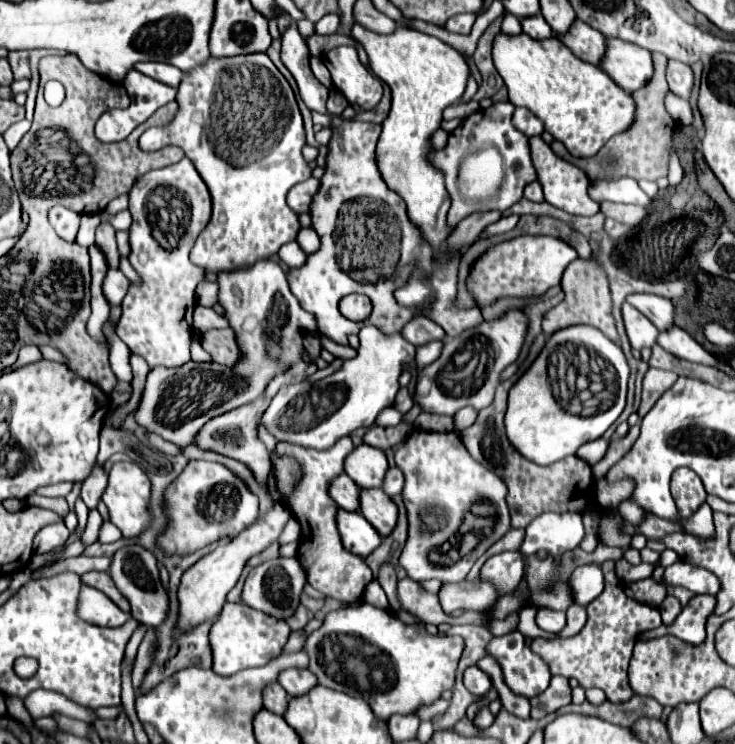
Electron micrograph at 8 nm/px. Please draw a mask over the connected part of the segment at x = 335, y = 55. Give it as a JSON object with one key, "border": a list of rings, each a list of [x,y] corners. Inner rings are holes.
{"border":[[[339,46],[323,55],[323,62],[331,72],[333,86],[347,98],[349,104],[357,104],[361,110],[371,110],[383,96],[383,86],[359,60],[359,54],[351,46]]]}

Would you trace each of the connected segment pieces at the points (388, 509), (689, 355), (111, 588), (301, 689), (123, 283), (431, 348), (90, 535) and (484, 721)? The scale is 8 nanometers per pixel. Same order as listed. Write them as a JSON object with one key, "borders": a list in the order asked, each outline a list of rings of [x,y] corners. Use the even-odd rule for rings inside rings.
{"borders":[[[[379,488],[361,490],[361,514],[373,524],[381,536],[389,536],[397,526],[397,506]]],[[[673,328],[671,332],[661,332],[659,346],[663,350],[667,350],[669,354],[677,356],[677,358],[683,358],[683,360],[689,360],[689,362],[697,362],[697,364],[705,364],[705,366],[719,366],[719,362],[709,352],[705,352],[681,328]]],[[[87,572],[81,576],[81,582],[87,584],[87,586],[93,586],[97,590],[101,590],[103,594],[107,594],[123,612],[129,612],[131,606],[129,606],[129,600],[125,600],[119,592],[119,588],[115,586],[115,582],[111,580],[111,574],[109,572]]],[[[285,670],[279,674],[279,684],[291,698],[295,698],[305,696],[305,692],[315,688],[319,682],[311,670]]],[[[109,270],[103,282],[103,294],[107,296],[111,306],[119,306],[127,296],[127,288],[131,286],[129,278],[121,270]]],[[[429,342],[429,344],[423,344],[423,346],[419,346],[419,348],[417,348],[415,362],[417,362],[419,370],[421,370],[423,366],[431,364],[435,358],[439,358],[439,354],[441,354],[441,348],[443,348],[441,344],[443,344],[443,342]]],[[[91,510],[91,512],[89,512],[87,528],[85,528],[85,534],[81,536],[81,540],[83,540],[85,544],[93,544],[93,542],[97,542],[97,538],[99,538],[99,530],[101,530],[101,524],[103,524],[101,514],[99,514],[97,510]]],[[[481,706],[479,710],[477,710],[477,714],[475,714],[475,726],[477,728],[487,728],[487,726],[491,726],[493,724],[493,714],[491,714],[491,710],[489,710],[489,706]]]]}

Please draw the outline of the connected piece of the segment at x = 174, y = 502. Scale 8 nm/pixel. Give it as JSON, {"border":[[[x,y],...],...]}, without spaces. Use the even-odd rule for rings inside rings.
{"border":[[[191,460],[183,474],[167,488],[167,512],[171,526],[159,538],[161,548],[171,554],[191,554],[219,538],[237,536],[259,516],[259,498],[227,466]]]}

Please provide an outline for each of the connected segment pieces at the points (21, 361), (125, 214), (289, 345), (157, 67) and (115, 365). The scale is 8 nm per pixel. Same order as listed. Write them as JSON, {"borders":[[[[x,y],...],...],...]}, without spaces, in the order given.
{"borders":[[[[25,346],[25,348],[21,348],[19,358],[17,358],[17,366],[13,366],[13,368],[23,368],[23,366],[27,366],[31,362],[39,362],[39,360],[43,360],[39,348],[37,346]]],[[[123,210],[123,212],[119,212],[119,214],[115,214],[115,216],[107,216],[105,212],[101,214],[101,220],[109,220],[113,226],[115,226],[115,230],[129,230],[131,228],[131,212],[129,210]]],[[[269,258],[257,260],[243,270],[221,272],[219,304],[225,308],[229,326],[239,336],[243,360],[235,368],[223,368],[215,362],[189,362],[179,368],[153,368],[147,374],[141,406],[133,416],[137,424],[177,444],[179,448],[189,446],[199,434],[199,428],[207,424],[207,420],[213,420],[223,412],[231,412],[231,408],[239,408],[247,402],[257,400],[279,370],[301,360],[303,342],[299,330],[317,330],[315,316],[299,306],[297,298],[289,292],[285,272],[275,260]]],[[[139,62],[139,64],[135,64],[135,68],[167,86],[179,86],[181,76],[183,76],[183,72],[179,68],[175,68],[171,64],[163,64],[163,62]]],[[[108,320],[103,328],[103,333],[108,338],[111,344],[111,356],[109,356],[109,362],[111,362],[111,370],[115,372],[117,380],[125,380],[125,382],[131,382],[133,374],[131,374],[131,364],[129,364],[129,350],[127,350],[127,344],[123,344],[115,332],[115,328]]]]}

